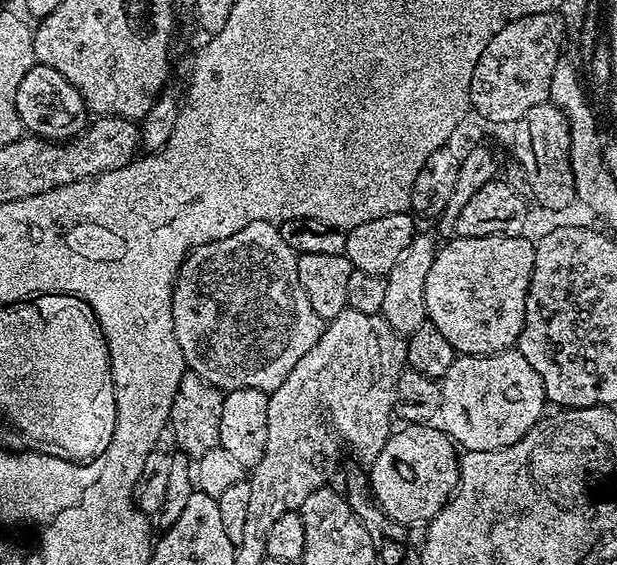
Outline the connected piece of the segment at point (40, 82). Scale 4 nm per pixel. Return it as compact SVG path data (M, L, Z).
M37 63L30 68L28 75L24 75L16 89L16 111L27 134L44 137L47 141L68 141L78 136L88 124L86 101L80 91L76 91L60 71Z

